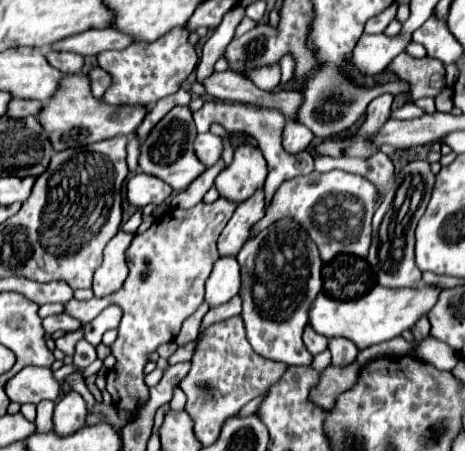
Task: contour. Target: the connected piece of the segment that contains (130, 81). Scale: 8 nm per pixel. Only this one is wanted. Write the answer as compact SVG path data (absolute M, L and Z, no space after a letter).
M179 27L155 39L153 43L137 41L123 51L103 51L97 55L99 67L103 67L113 77L113 87L107 91L103 101L111 105L155 105L159 99L177 93L181 83L197 65L195 47L187 43L187 37L189 31Z

